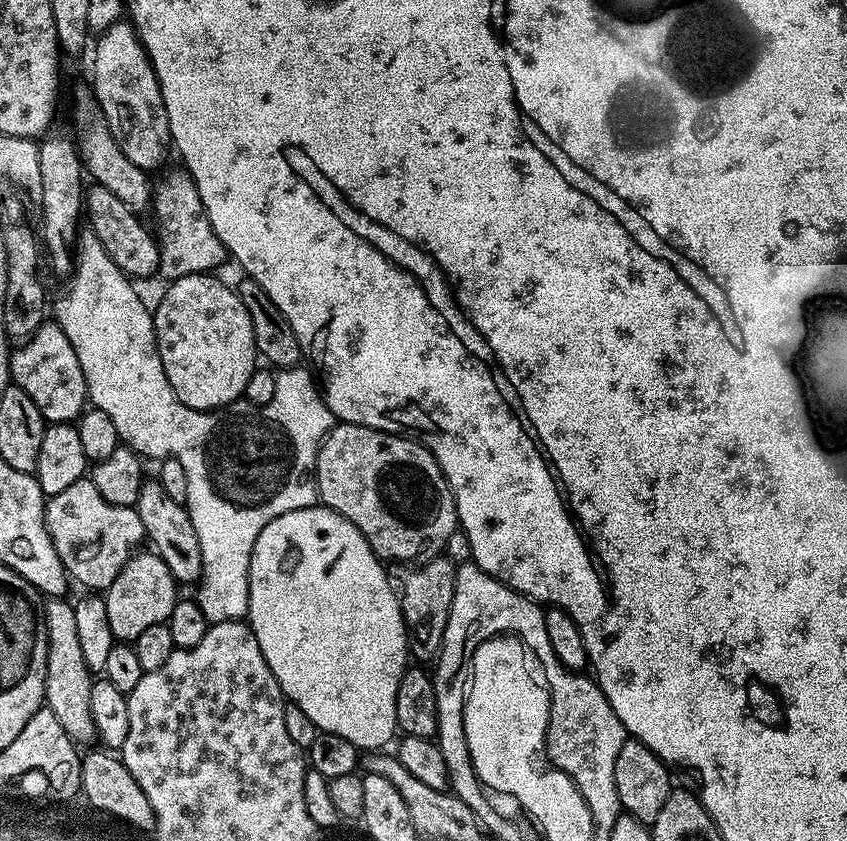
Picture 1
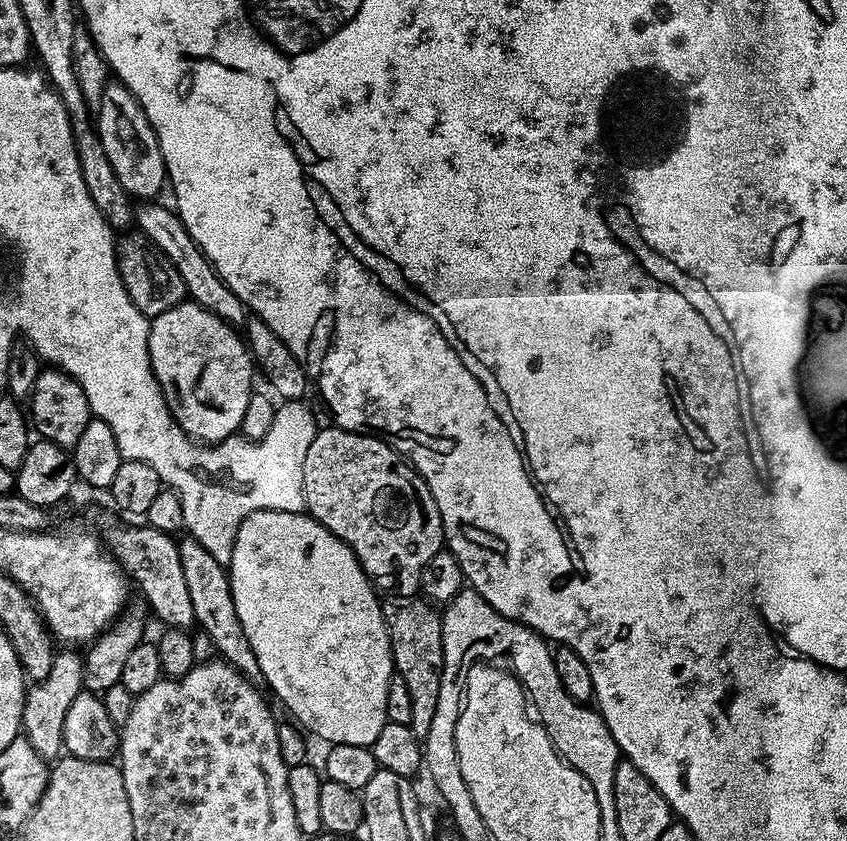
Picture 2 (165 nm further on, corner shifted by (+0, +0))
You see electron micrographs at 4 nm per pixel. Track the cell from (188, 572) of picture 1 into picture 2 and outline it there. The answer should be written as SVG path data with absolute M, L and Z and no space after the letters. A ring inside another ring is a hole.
M185 535L178 543L178 555L181 558L183 578L186 581L187 593L190 594L194 610L194 620L199 631L210 636L216 647L216 655L234 670L238 670L254 687L265 687L262 666L258 666L258 658L250 646L250 638L246 638L246 630L242 630L242 622L238 622L238 610L234 610L232 587L228 581L228 569L219 564L211 554L202 547L194 537Z

